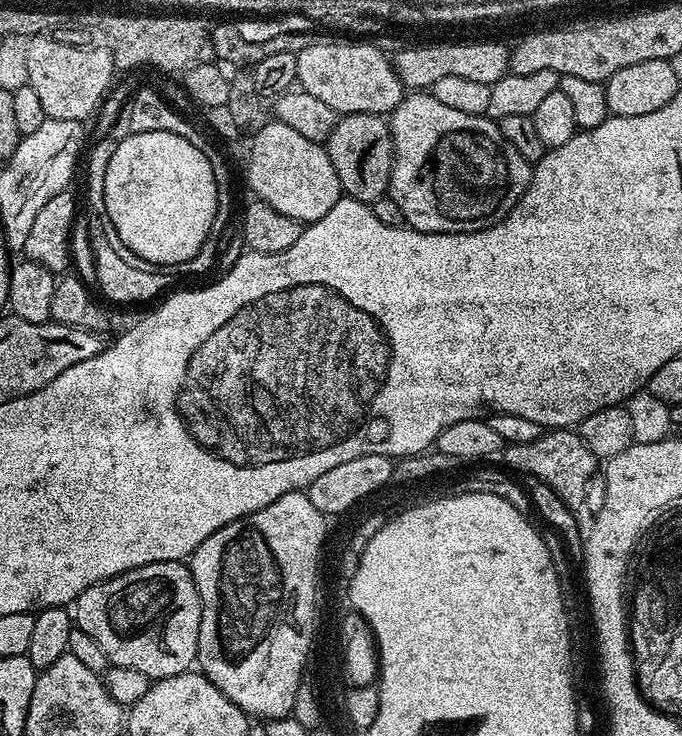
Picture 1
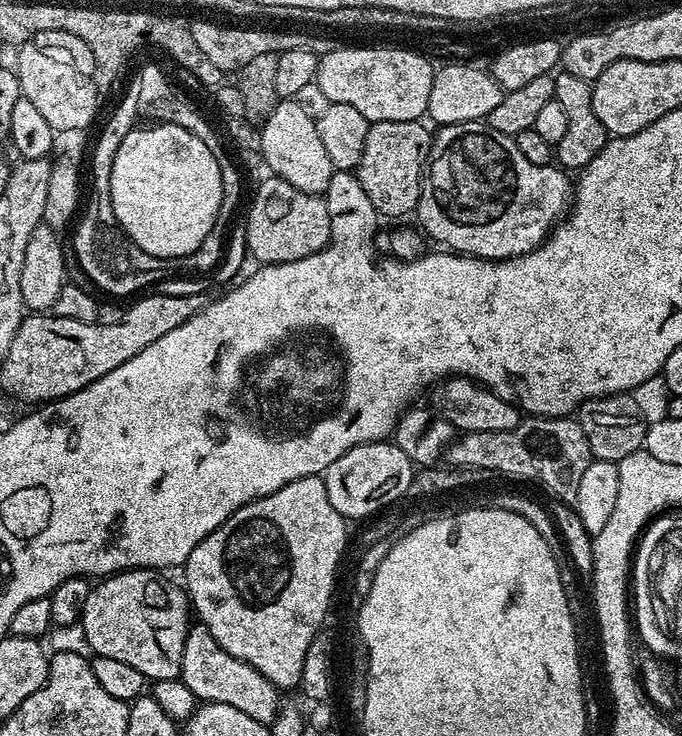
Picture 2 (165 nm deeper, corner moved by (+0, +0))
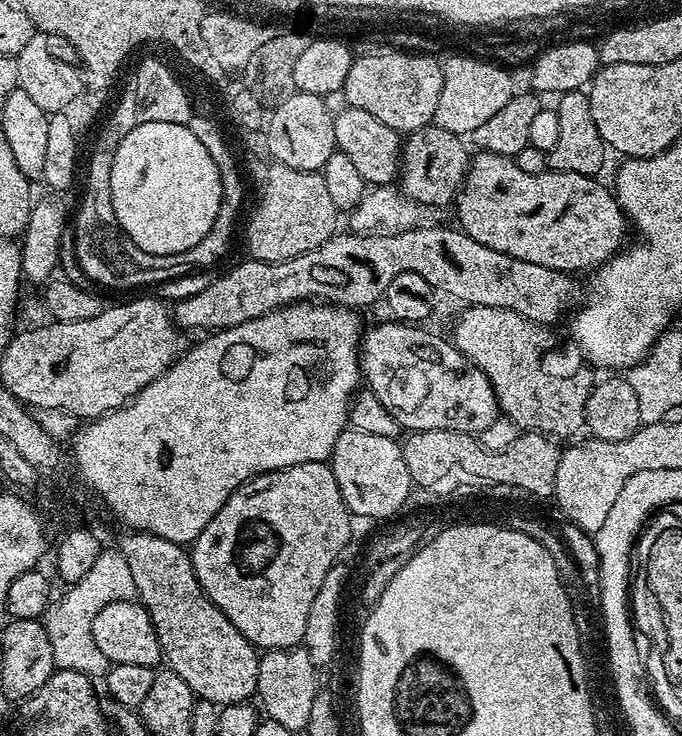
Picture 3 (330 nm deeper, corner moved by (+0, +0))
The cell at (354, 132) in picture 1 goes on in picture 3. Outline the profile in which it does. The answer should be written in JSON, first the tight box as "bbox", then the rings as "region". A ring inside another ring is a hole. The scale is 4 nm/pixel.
{"bbox":[399,126,470,210],"region":[[[435,126],[407,133],[400,149],[399,191],[433,210],[439,210],[443,204],[451,205],[456,193],[460,191],[464,173],[468,171],[470,152],[464,149],[464,144],[465,141],[450,134],[450,130]]]}

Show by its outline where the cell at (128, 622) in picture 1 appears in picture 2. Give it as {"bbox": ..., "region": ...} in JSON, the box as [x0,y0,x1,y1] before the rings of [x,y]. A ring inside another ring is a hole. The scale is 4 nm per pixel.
{"bbox":[78,568,190,682],"region":[[[130,568],[103,577],[92,584],[78,621],[84,627],[86,642],[95,655],[115,658],[118,662],[126,662],[126,666],[134,666],[134,670],[138,670],[138,674],[142,674],[148,682],[175,680],[179,677],[182,650],[186,646],[186,634],[190,627],[190,601],[187,591],[179,583],[167,584],[160,576],[163,575],[157,574],[151,568]]]}

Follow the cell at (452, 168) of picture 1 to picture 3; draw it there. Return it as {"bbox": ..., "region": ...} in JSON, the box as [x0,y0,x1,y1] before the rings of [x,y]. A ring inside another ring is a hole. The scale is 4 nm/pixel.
{"bbox":[454,151,630,274],"region":[[[477,151],[469,159],[468,171],[454,199],[456,216],[460,219],[458,227],[474,238],[474,242],[482,242],[482,246],[490,246],[490,250],[502,250],[502,254],[510,254],[510,258],[522,258],[522,262],[538,262],[538,266],[550,266],[550,270],[569,274],[577,274],[583,268],[592,270],[625,247],[624,231],[630,228],[615,195],[598,181],[582,174],[551,170],[526,174],[511,156]]]}

